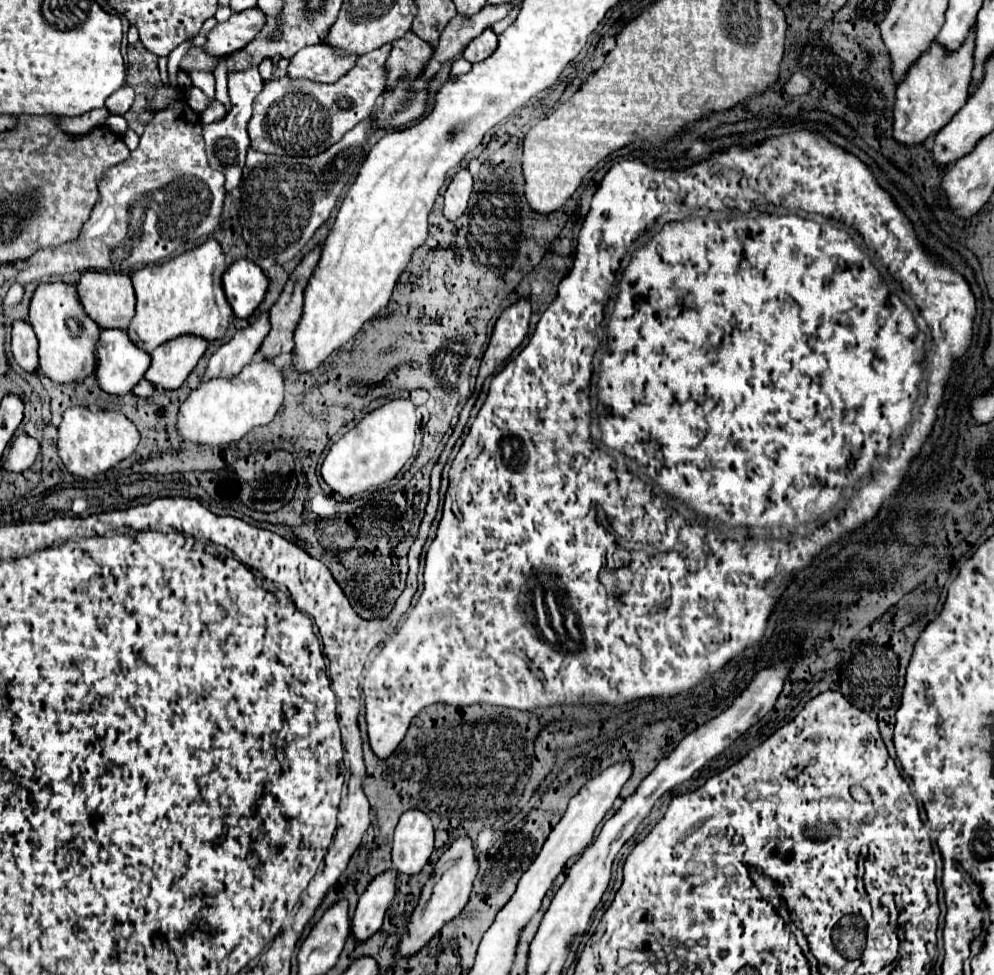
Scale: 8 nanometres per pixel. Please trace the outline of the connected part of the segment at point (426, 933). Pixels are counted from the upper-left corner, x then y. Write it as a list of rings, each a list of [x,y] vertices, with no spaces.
[[[460,837],[452,843],[452,847],[438,859],[434,873],[430,875],[428,883],[422,889],[422,897],[418,907],[414,909],[410,923],[408,923],[408,935],[402,937],[400,941],[400,953],[404,957],[414,955],[416,951],[420,951],[440,929],[444,923],[448,923],[450,919],[454,919],[464,905],[468,903],[468,895],[472,891],[472,881],[476,877],[476,861],[474,861],[474,849],[468,837]]]

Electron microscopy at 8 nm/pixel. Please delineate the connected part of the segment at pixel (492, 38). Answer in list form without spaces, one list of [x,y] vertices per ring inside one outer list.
[[[486,29],[482,35],[478,35],[476,39],[472,39],[468,43],[468,47],[464,49],[462,57],[470,63],[478,63],[478,61],[484,61],[486,57],[490,57],[494,53],[498,45],[498,39],[496,39],[496,33],[492,29]]]

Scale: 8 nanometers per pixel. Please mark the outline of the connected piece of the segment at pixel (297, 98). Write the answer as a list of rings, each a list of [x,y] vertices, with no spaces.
[[[390,43],[362,55],[354,69],[350,69],[336,83],[292,79],[288,75],[264,81],[262,91],[254,99],[252,119],[248,121],[252,149],[268,155],[304,157],[318,155],[332,147],[346,131],[350,131],[358,121],[366,119],[374,111],[376,99],[384,93],[386,87],[384,61],[388,51]]]

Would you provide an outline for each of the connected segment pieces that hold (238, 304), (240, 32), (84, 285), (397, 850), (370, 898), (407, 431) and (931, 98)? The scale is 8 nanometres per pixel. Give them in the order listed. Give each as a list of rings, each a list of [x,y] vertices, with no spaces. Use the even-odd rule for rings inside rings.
[[[240,259],[232,263],[226,269],[222,281],[226,297],[234,309],[234,315],[240,319],[250,317],[258,309],[270,285],[266,273],[250,259]]]
[[[258,7],[234,13],[228,21],[218,23],[206,41],[206,51],[220,57],[224,53],[234,53],[244,49],[266,25],[266,13]]]
[[[88,271],[78,281],[78,295],[86,309],[86,313],[100,323],[100,327],[110,329],[126,329],[134,317],[136,295],[132,287],[132,279],[128,273],[112,273],[112,271]]]
[[[408,809],[402,813],[392,847],[392,865],[400,873],[414,875],[422,871],[434,849],[434,827],[430,817],[418,809]]]
[[[388,869],[370,881],[368,889],[362,893],[358,901],[352,919],[352,933],[356,941],[366,941],[380,929],[384,915],[396,897],[396,881],[398,881],[396,869]]]
[[[396,397],[384,403],[382,407],[370,411],[362,421],[358,421],[342,439],[332,443],[324,463],[322,477],[332,487],[332,491],[350,499],[368,487],[378,487],[404,467],[404,463],[412,457],[414,449],[414,433],[416,433],[416,405],[408,397]]]
[[[976,27],[970,29],[964,43],[954,51],[948,51],[938,41],[930,43],[930,47],[922,51],[918,61],[906,71],[906,77],[898,85],[894,107],[894,137],[900,143],[912,145],[926,141],[930,133],[940,131],[962,107],[962,103],[966,103],[974,69],[974,33]]]

